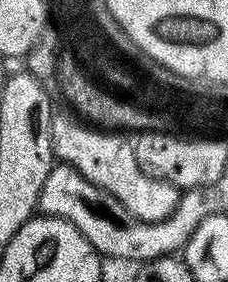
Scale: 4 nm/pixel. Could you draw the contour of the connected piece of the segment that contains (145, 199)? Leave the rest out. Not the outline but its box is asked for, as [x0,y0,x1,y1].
[51,113,180,221]

